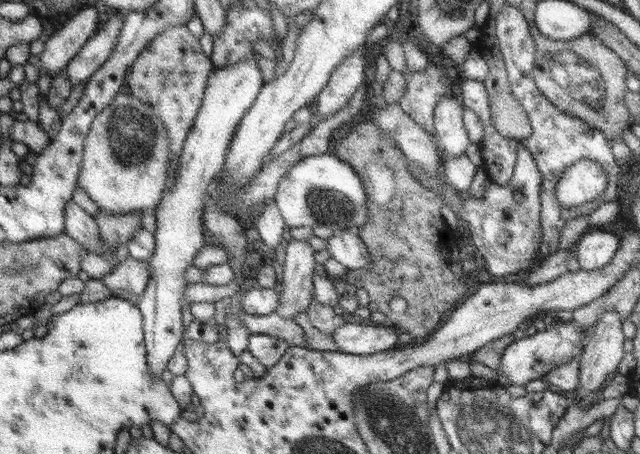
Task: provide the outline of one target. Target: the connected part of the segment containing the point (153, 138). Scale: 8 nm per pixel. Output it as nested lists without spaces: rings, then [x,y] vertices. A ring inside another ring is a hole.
[[[117,93],[93,119],[91,129],[85,138],[84,156],[78,184],[85,190],[101,211],[119,216],[135,210],[155,209],[166,192],[170,168],[170,139],[166,125],[158,119],[153,108],[130,93]]]

